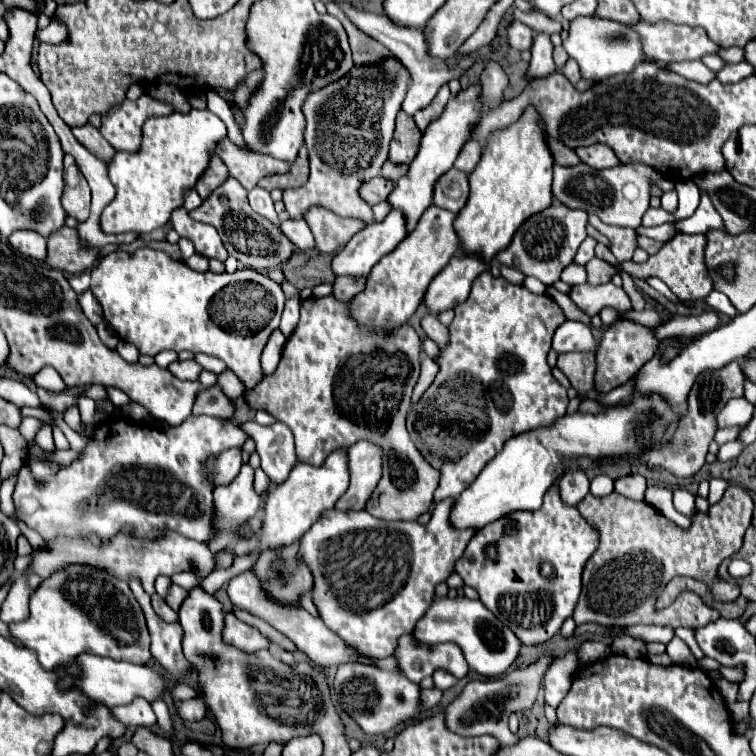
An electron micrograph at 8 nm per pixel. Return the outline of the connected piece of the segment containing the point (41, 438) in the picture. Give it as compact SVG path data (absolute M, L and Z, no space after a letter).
M48 422L40 426L40 430L36 432L34 442L36 442L40 448L44 448L44 450L54 450L54 440L52 440L52 432L50 432L50 424L48 424Z

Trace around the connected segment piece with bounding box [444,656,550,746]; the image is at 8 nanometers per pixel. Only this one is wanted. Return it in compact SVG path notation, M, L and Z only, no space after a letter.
M542 656L536 664L532 664L528 668L522 668L522 670L510 672L504 680L470 682L464 688L464 692L450 706L444 708L448 728L452 732L458 732L460 736L490 734L490 736L498 738L502 746L518 744L518 736L514 732L510 732L510 728L508 728L508 716L512 712L526 710L526 708L530 708L534 704L540 680L542 680L544 672L548 670L548 664L550 664L550 656Z

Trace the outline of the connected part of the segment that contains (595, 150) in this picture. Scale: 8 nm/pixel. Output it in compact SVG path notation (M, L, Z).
M592 144L592 146L586 146L586 148L578 148L576 154L584 164L598 168L598 170L612 168L612 166L620 164L618 158L614 156L614 152L606 144Z

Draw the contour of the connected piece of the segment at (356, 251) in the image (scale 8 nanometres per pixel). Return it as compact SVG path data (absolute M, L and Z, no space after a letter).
M392 210L382 222L374 222L370 226L366 226L364 230L356 232L352 236L352 240L340 250L334 254L334 260L332 260L332 272L334 276L352 276L352 278L360 278L360 276L366 276L374 264L380 262L382 256L386 256L388 252L392 252L406 236L406 222L404 222L404 216L402 212L398 210Z

